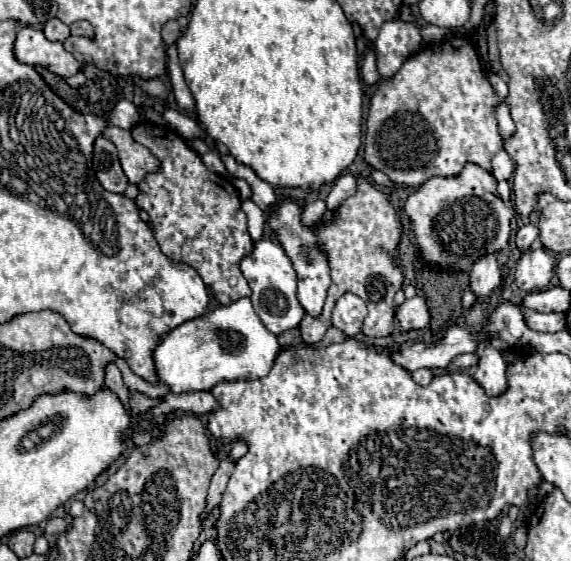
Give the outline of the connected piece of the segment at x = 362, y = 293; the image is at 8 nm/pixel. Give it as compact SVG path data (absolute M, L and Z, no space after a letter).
M359 176L357 192L335 210L333 222L321 228L317 236L321 248L329 256L333 284L329 286L323 312L319 316L305 314L305 318L301 320L299 330L303 342L317 344L323 340L323 334L331 326L331 310L335 302L347 292L353 292L367 302L369 314L363 322L363 332L367 336L389 336L395 322L393 296L403 286L403 274L395 264L395 250L401 238L401 226L397 222L397 212L389 204L385 194L375 190L367 178Z

